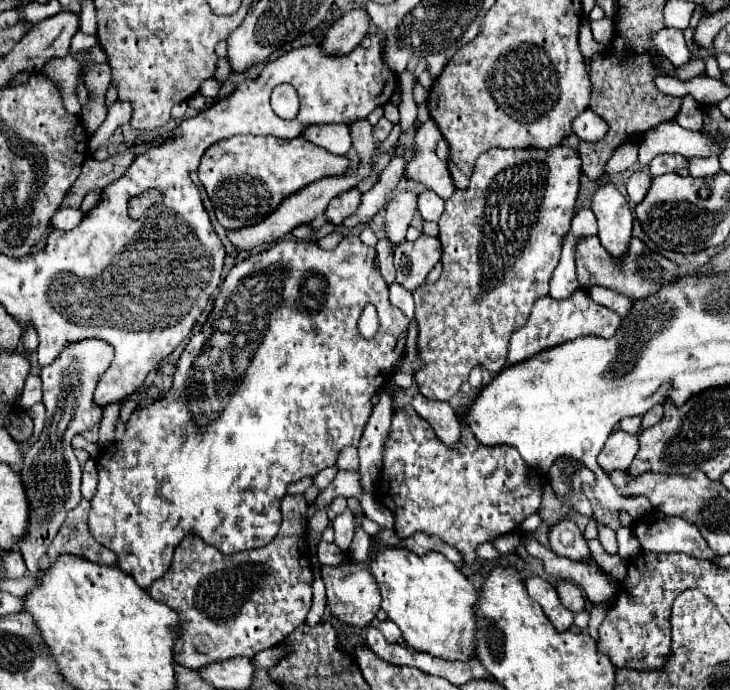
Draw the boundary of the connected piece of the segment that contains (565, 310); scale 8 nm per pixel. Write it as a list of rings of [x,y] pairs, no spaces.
[[[579,290],[571,298],[565,298],[565,300],[553,300],[551,296],[539,298],[533,306],[529,320],[527,320],[527,326],[523,326],[521,330],[517,330],[511,336],[509,350],[507,350],[507,366],[515,366],[519,362],[525,362],[527,358],[533,358],[535,354],[539,354],[543,350],[555,348],[563,342],[569,342],[569,340],[575,340],[581,336],[611,338],[619,326],[621,326],[621,318],[613,310],[595,304],[589,298],[587,290]]]

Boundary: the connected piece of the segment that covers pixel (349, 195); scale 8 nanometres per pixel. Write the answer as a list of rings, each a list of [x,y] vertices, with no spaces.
[[[351,188],[351,190],[347,190],[347,192],[339,194],[339,196],[335,196],[335,198],[329,202],[327,210],[325,210],[327,222],[333,224],[333,226],[339,226],[347,216],[351,216],[351,214],[357,210],[359,200],[361,200],[361,194],[359,194],[359,190],[355,190],[355,188]]]

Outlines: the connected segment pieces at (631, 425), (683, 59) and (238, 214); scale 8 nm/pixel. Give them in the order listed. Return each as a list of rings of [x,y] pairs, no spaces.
[[[633,416],[633,418],[623,418],[621,420],[621,430],[629,432],[629,434],[639,434],[641,430],[641,416]]]
[[[665,28],[653,36],[653,44],[657,46],[659,54],[663,54],[667,60],[671,60],[671,64],[677,68],[687,64],[691,58],[691,52],[685,42],[685,34],[681,30]]]
[[[233,136],[227,140],[221,140],[213,144],[199,166],[199,180],[207,190],[207,196],[213,202],[215,216],[219,224],[227,230],[237,230],[245,226],[253,226],[261,220],[265,220],[287,196],[295,194],[303,186],[317,182],[327,176],[341,176],[349,168],[349,158],[347,156],[337,156],[331,154],[329,150],[311,144],[307,138],[299,136],[293,140],[285,138],[275,138],[275,136]]]

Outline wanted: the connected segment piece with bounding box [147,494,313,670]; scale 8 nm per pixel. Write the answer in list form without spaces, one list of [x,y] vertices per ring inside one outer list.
[[[289,494],[281,504],[283,522],[281,530],[271,544],[257,550],[225,556],[215,546],[205,544],[197,536],[187,536],[175,548],[175,558],[165,576],[151,584],[147,590],[151,598],[165,602],[179,614],[181,636],[175,644],[175,662],[193,670],[205,668],[213,662],[223,662],[235,656],[253,658],[257,652],[283,642],[297,626],[305,622],[311,608],[311,556],[307,550],[307,500],[303,494]]]

